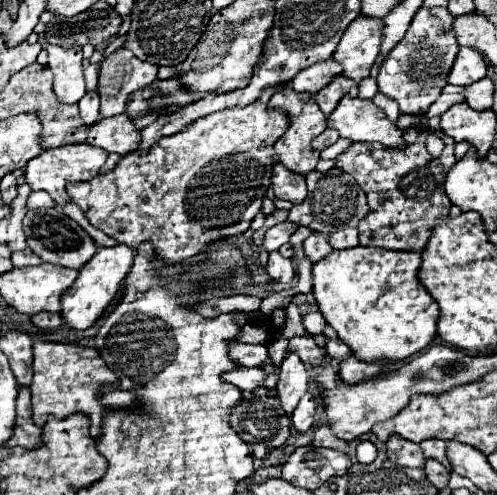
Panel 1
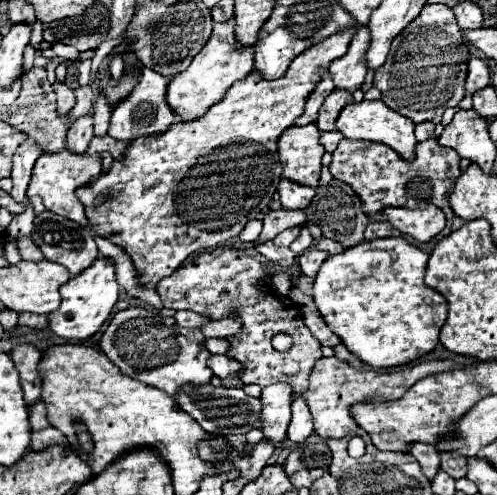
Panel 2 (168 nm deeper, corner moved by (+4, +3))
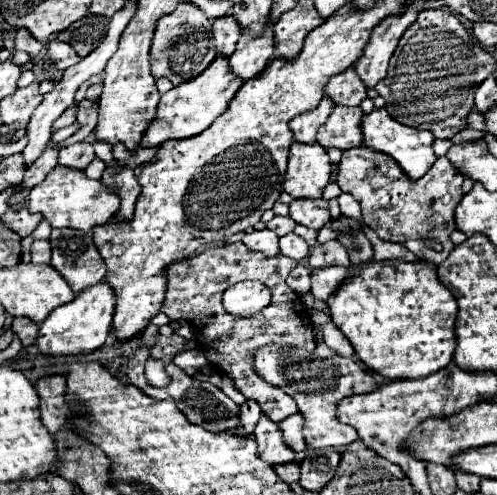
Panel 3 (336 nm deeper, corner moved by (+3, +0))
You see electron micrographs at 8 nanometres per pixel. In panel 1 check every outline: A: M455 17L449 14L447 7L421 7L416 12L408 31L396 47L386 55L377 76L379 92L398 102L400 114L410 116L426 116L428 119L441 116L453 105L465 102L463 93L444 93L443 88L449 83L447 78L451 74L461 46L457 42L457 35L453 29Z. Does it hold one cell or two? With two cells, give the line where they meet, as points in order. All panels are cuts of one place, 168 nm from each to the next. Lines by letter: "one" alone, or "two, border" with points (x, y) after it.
A: two, border (442, 91), (432, 103), (423, 115)

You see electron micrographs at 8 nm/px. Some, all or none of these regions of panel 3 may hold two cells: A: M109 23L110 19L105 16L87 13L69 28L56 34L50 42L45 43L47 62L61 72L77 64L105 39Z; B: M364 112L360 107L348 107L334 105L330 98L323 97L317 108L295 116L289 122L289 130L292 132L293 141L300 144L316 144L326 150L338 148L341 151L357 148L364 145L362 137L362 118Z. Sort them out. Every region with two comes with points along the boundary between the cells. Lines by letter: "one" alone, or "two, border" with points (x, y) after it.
A: two, border (55, 38), (66, 41), (82, 57)
B: two, border (334, 105), (326, 120), (317, 131), (315, 136), (316, 142)

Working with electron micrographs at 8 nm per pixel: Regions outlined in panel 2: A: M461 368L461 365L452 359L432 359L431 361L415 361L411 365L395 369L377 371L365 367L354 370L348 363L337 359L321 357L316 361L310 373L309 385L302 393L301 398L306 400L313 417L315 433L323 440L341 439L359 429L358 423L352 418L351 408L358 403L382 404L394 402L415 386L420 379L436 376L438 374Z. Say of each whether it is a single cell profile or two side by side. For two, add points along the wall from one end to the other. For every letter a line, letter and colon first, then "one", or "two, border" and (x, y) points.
A: one

